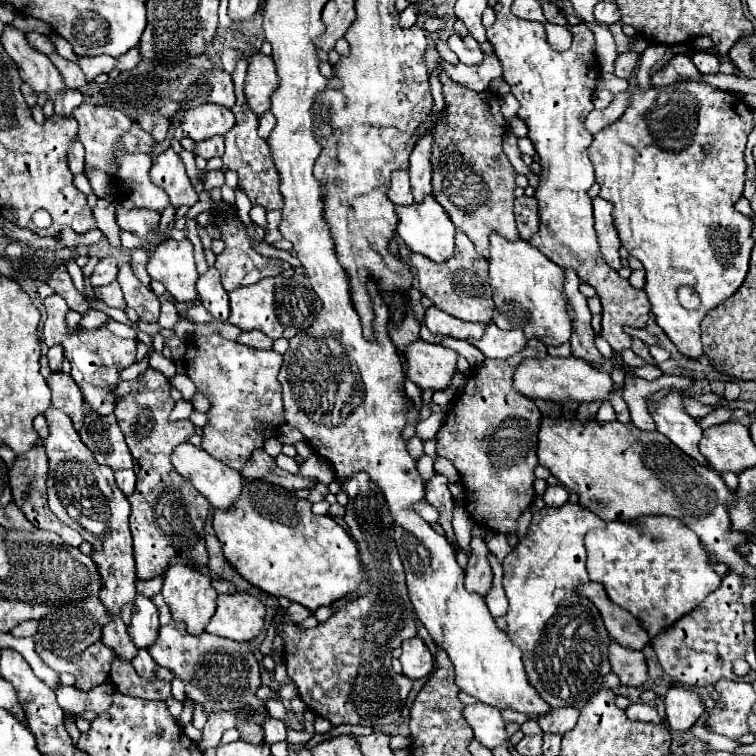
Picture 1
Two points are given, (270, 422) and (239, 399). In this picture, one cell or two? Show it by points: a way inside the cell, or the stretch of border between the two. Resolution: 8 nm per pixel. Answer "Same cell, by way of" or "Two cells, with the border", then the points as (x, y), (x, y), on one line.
Same cell, by way of (253, 412)

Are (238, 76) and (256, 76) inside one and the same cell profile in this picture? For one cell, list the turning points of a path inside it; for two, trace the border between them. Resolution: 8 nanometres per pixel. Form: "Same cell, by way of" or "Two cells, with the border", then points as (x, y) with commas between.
Two cells, with the border (247, 59), (248, 69), (246, 72), (244, 94), (247, 98), (249, 109), (252, 110), (252, 112), (256, 114), (256, 116), (259, 117)

